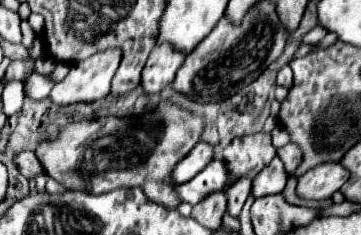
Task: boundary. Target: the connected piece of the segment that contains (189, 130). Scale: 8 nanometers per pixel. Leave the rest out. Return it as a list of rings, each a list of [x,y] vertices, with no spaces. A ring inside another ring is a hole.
[[[160,101],[154,111],[144,113],[144,117],[108,115],[68,123],[56,133],[56,139],[46,139],[36,147],[36,157],[42,163],[44,173],[66,189],[100,195],[120,187],[140,187],[152,201],[174,210],[182,200],[174,189],[172,169],[200,141],[202,131],[202,115],[188,111],[178,103]]]

